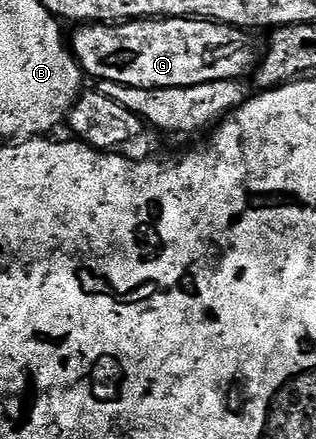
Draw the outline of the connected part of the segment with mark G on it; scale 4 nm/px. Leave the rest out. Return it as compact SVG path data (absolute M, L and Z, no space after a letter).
M133 18L129 22L114 24L83 24L78 27L75 39L70 39L80 70L88 79L100 78L115 86L128 86L131 90L160 90L161 88L185 88L206 82L234 82L242 79L257 66L255 46L246 29L227 26L224 22L212 22L206 18Z

